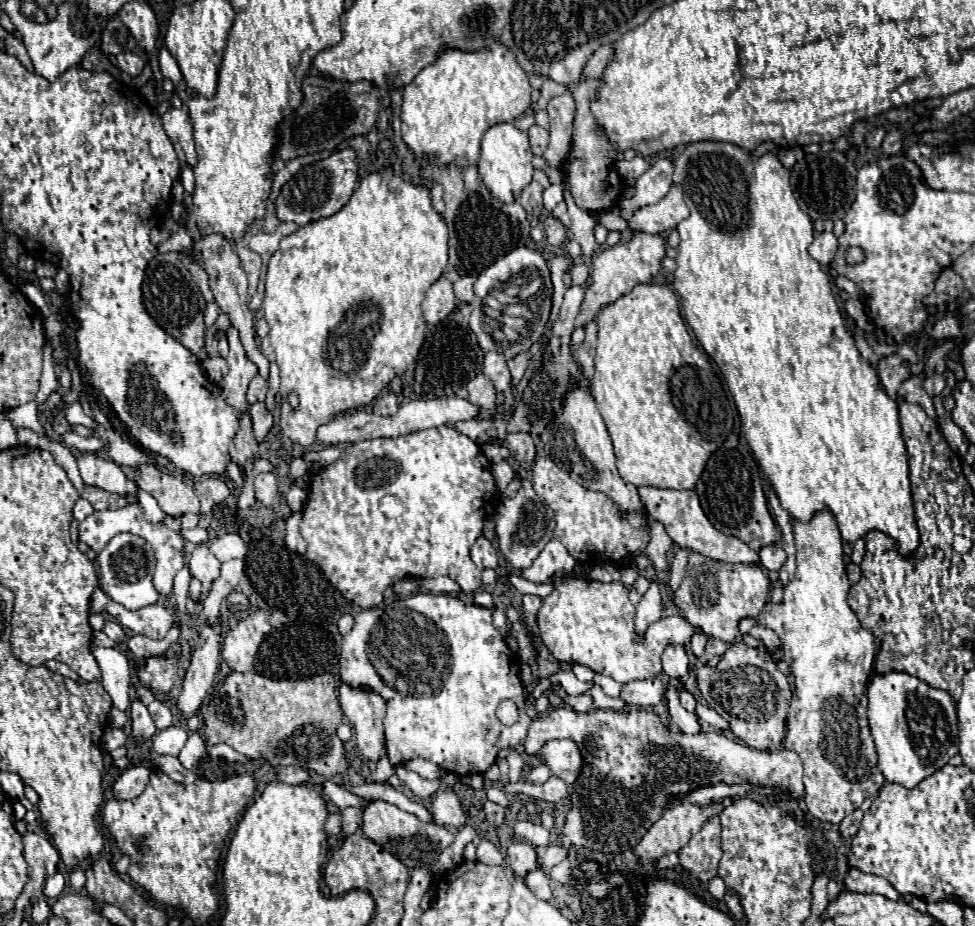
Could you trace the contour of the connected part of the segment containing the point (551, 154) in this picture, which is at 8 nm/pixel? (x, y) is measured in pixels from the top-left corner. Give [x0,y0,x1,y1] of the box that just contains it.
[544,94,576,160]

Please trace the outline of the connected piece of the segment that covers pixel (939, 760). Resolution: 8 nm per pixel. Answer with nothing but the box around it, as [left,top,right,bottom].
[866,672,958,788]

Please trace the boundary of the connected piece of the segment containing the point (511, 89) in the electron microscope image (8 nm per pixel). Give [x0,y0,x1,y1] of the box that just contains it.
[402,40,532,164]

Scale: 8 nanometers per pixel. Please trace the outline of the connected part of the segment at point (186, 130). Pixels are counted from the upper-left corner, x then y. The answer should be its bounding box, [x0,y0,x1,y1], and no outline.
[162,108,196,166]

